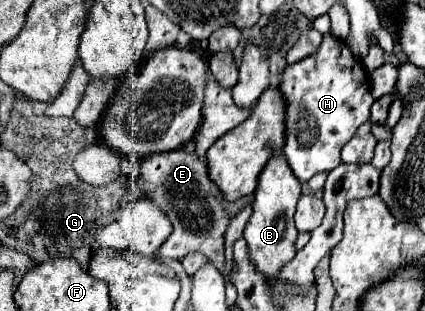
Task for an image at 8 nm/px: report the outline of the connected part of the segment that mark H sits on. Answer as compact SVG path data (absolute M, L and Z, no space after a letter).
M325 33L317 53L285 67L279 89L287 99L287 141L283 153L295 177L299 181L309 181L319 171L335 169L341 163L343 145L353 137L357 127L369 119L369 109L375 101L369 93L369 75L365 73L361 61L349 51L349 47L341 39L335 39L331 33Z

